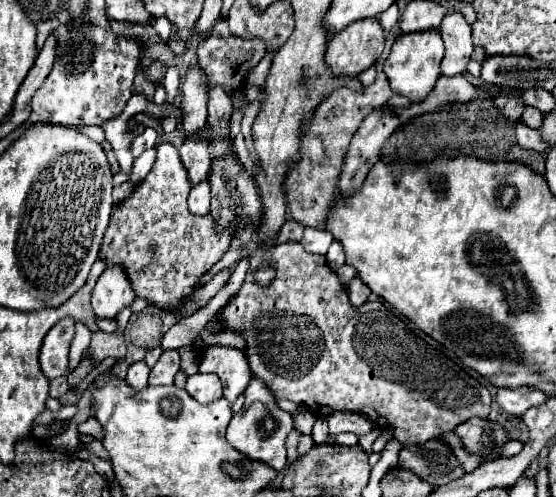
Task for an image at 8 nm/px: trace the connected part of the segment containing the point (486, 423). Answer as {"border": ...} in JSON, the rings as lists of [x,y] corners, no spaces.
{"border":[[[479,417],[461,423],[453,433],[461,437],[463,449],[471,455],[483,457],[483,463],[501,459],[503,447],[509,441],[507,429],[501,423],[491,419],[479,419]]]}

